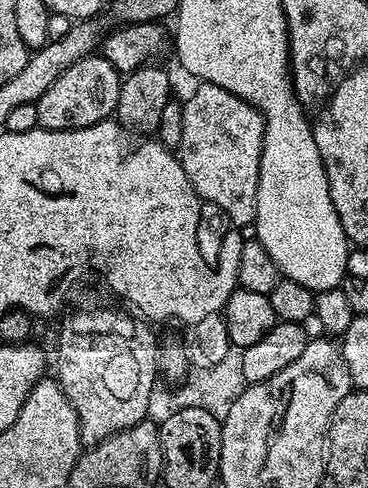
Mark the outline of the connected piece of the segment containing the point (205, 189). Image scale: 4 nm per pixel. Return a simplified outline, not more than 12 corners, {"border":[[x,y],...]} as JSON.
{"border":[[201,82],[179,157],[202,203],[257,217],[265,117]]}

